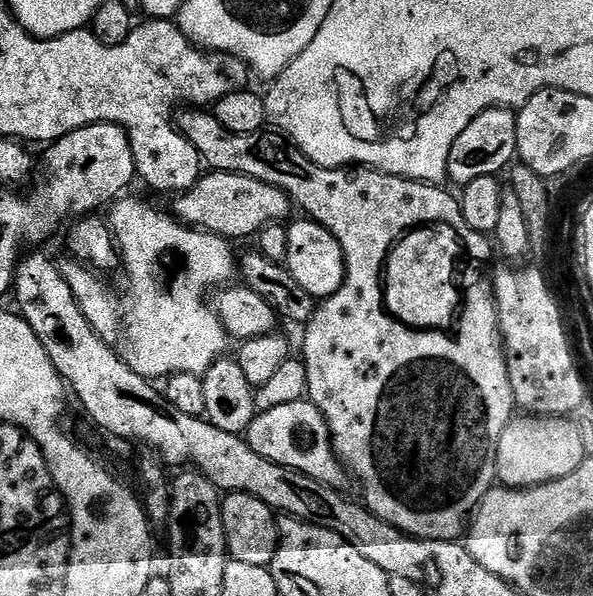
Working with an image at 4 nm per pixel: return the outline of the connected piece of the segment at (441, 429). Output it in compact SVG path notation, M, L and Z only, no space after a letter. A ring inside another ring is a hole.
M186 109L177 116L176 126L179 131L182 132L182 136L189 141L195 149L198 150L198 154L202 156L203 164L210 171L227 171L228 173L236 173L237 175L247 175L248 177L256 177L256 181L264 181L268 185L280 188L281 191L286 192L286 196L290 198L291 204L295 208L298 207L299 212L305 213L309 218L313 219L315 223L319 223L324 229L328 229L332 233L332 237L336 237L336 241L340 241L340 249L344 253L344 261L346 262L346 276L344 281L340 285L340 289L336 289L336 293L332 293L327 297L327 299L321 300L317 304L314 311L313 317L311 317L309 323L305 324L304 331L306 331L306 336L302 339L302 352L300 352L300 358L306 365L306 373L308 375L308 385L306 386L306 393L309 402L314 403L320 409L320 413L324 418L326 418L326 424L330 430L332 436L332 442L334 445L334 454L338 456L339 460L347 468L350 467L354 470L354 475L356 478L362 482L362 495L361 498L364 500L364 505L371 513L374 514L378 519L382 519L388 525L392 525L397 531L402 532L403 535L411 535L414 539L431 539L432 541L458 541L463 538L464 532L468 527L468 516L475 510L477 504L482 502L487 493L490 491L491 487L495 486L496 480L498 478L498 442L500 441L500 433L504 433L504 429L509 425L511 419L515 418L516 415L516 404L514 402L514 394L512 393L512 387L508 381L508 373L506 372L506 357L502 350L502 334L498 331L498 314L494 309L494 296L492 294L492 287L489 282L478 283L474 287L474 295L468 294L472 283L470 279L465 279L460 281L460 283L452 283L452 291L454 291L454 299L456 299L456 307L462 307L466 305L466 313L460 321L460 337L447 336L446 333L454 331L454 329L448 329L444 327L442 331L432 331L432 325L430 325L430 309L436 307L450 307L450 287L446 285L448 281L448 273L472 273L471 269L476 268L475 266L482 267L490 259L490 247L492 249L492 243L487 236L482 235L476 229L472 229L468 225L468 221L464 221L464 213L462 212L462 204L457 198L454 199L445 191L445 186L435 185L432 183L419 183L416 179L405 179L403 175L389 175L386 171L376 171L373 169L339 169L337 167L317 167L312 160L310 160L307 155L302 154L293 143L289 142L285 135L279 133L274 129L263 129L257 131L256 133L228 133L228 129L224 129L224 125L220 125L220 121L216 121L216 117L209 110L206 109ZM450 263L462 263L466 267L465 269L450 269Z

